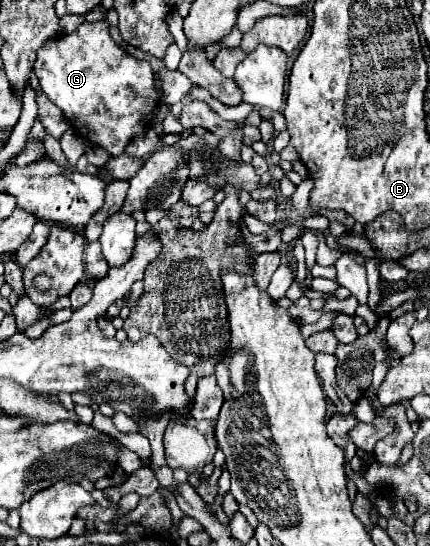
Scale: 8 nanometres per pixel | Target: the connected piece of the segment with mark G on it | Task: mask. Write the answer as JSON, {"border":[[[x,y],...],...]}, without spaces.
{"border":[[[107,20],[83,22],[73,34],[61,34],[51,42],[47,42],[37,52],[37,62],[33,70],[35,76],[39,78],[45,96],[63,110],[65,118],[81,132],[81,136],[87,138],[89,142],[99,144],[111,156],[121,156],[127,144],[149,128],[151,122],[149,112],[155,112],[159,102],[151,64],[147,60],[139,60],[131,56],[125,48],[117,46],[109,34]]]}

